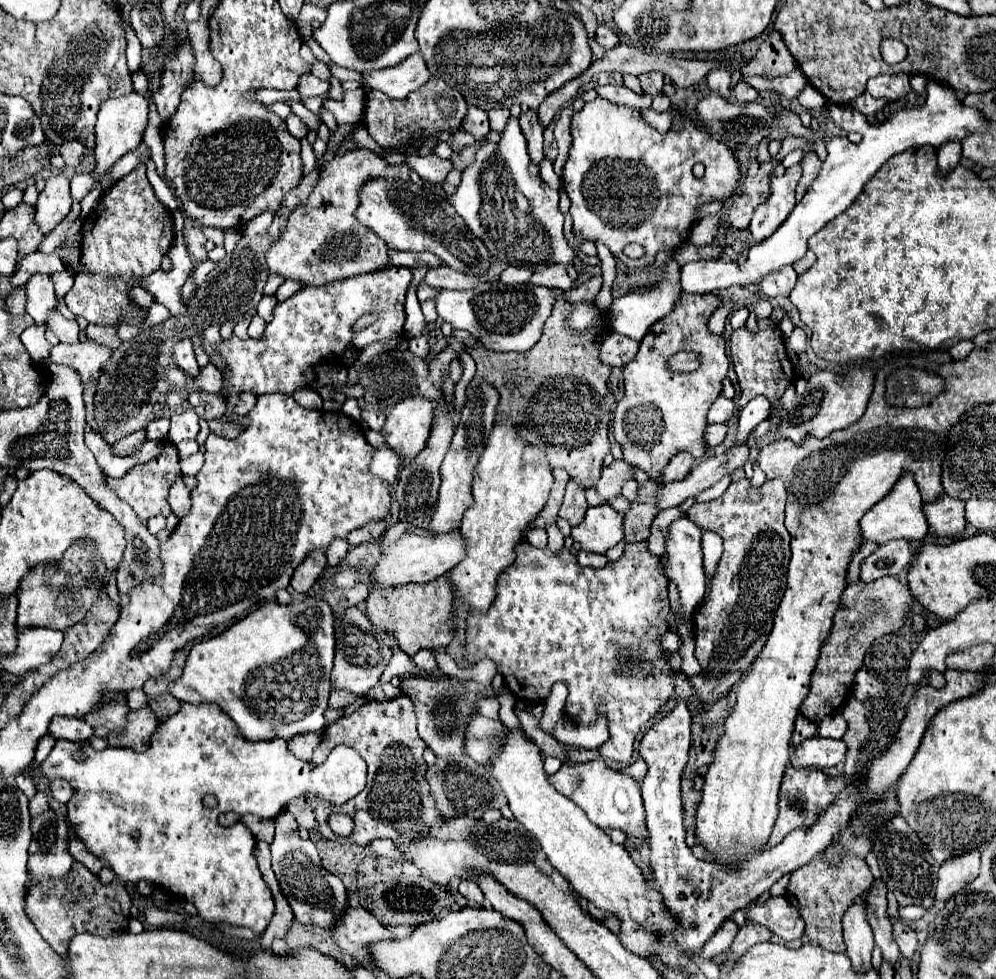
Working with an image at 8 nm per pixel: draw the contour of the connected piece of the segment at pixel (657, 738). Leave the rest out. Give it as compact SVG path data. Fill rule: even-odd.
M677 703L667 711L639 741L639 755L647 763L649 771L641 783L643 803L647 815L649 831L649 849L651 849L651 869L653 881L663 893L663 905L675 917L677 927L673 929L675 947L685 955L695 955L707 939L731 917L733 911L755 901L763 891L783 875L795 871L809 863L819 851L827 849L833 843L833 837L847 825L851 813L859 803L859 787L847 785L837 801L819 817L819 821L809 829L795 829L789 833L777 847L763 851L749 861L735 863L735 867L719 865L711 861L697 859L691 849L685 845L685 827L683 827L683 809L681 809L681 775L689 761L687 753L691 747L691 713L685 703Z

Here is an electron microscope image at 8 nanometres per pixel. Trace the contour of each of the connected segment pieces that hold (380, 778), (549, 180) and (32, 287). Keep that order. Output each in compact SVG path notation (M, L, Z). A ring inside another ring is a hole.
M399 695L389 701L369 701L351 715L343 715L335 723L327 725L325 735L313 753L313 761L315 763L325 761L331 749L341 743L359 751L359 755L365 759L369 767L369 775L367 775L367 787L357 797L349 799L345 805L335 807L329 805L329 801L323 801L323 797L311 793L303 795L311 805L319 831L323 833L325 839L357 845L369 845L375 839L391 839L399 845L401 841L413 841L413 837L421 837L421 833L425 833L429 825L441 825L443 815L437 813L435 801L429 793L429 785L425 779L427 763L423 759L423 749L427 745L417 735L415 709L409 697ZM333 811L351 815L355 819L355 829L349 837L343 839L331 833L331 829L325 829L325 817Z
M545 158L540 165L540 175L551 188L559 190L561 178L554 172L553 162L548 158Z
M33 275L27 285L27 303L25 311L33 317L37 325L43 325L43 321L49 319L49 313L57 309L57 297L53 289L53 281L49 275Z

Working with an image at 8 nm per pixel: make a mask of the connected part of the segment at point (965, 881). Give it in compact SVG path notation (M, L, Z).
M971 851L961 857L953 857L945 861L939 869L935 899L945 903L955 893L959 893L959 889L969 885L969 881L973 881L977 873L979 873L979 851Z

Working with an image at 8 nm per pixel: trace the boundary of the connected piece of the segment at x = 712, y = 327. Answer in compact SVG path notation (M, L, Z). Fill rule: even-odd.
M721 305L721 307L711 315L711 319L709 319L709 331L715 333L715 335L723 335L727 315L729 315L729 309L727 309L725 305Z

